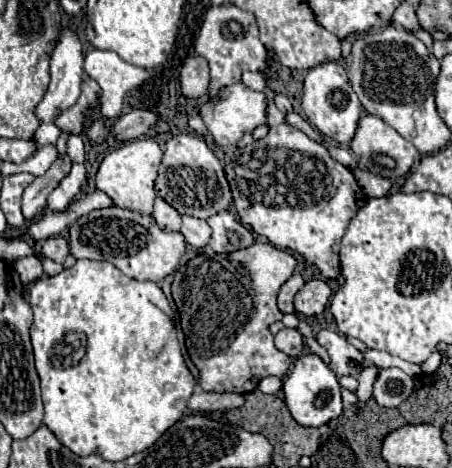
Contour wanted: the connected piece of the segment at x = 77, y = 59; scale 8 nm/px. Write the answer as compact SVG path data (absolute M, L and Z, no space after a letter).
M64 29L60 43L56 45L54 53L52 53L52 61L50 61L50 85L46 95L42 97L42 101L36 105L36 119L38 119L38 129L32 135L32 141L36 143L36 149L42 149L44 145L56 145L56 139L60 137L60 129L56 127L56 117L58 113L66 111L68 107L72 107L78 97L80 97L80 85L82 85L82 63L84 63L84 55L82 55L82 45L76 37L74 31Z

